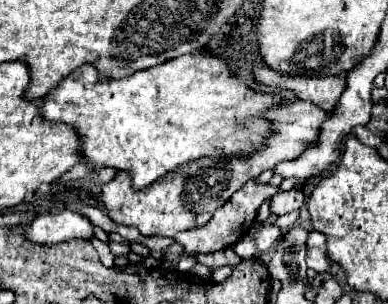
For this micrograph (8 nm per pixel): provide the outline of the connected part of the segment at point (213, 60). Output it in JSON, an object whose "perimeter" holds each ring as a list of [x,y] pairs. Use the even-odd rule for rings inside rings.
{"perimeter":[[[197,50],[195,54],[185,54],[185,56],[179,56],[179,58],[173,58],[173,60],[167,60],[165,64],[157,64],[153,68],[147,68],[147,70],[139,70],[135,72],[133,76],[127,76],[127,78],[105,78],[101,80],[99,78],[99,72],[93,64],[83,64],[81,68],[77,68],[75,72],[71,72],[71,76],[67,76],[67,80],[63,80],[63,84],[59,84],[59,88],[55,88],[53,92],[49,92],[45,96],[45,102],[41,106],[41,114],[43,118],[51,120],[51,122],[67,122],[71,126],[75,126],[75,130],[81,134],[81,154],[85,158],[85,162],[89,162],[91,166],[113,166],[117,170],[125,170],[133,176],[133,188],[145,188],[149,184],[153,184],[157,178],[165,176],[167,172],[179,168],[181,164],[187,164],[187,162],[193,162],[193,160],[201,160],[201,158],[209,158],[209,156],[251,156],[253,152],[257,152],[259,148],[263,148],[265,140],[271,136],[271,130],[273,130],[273,124],[269,124],[269,120],[265,118],[265,112],[269,112],[271,108],[275,106],[281,106],[285,100],[283,96],[279,94],[255,94],[257,90],[249,88],[247,82],[243,78],[239,78],[237,74],[231,72],[231,62],[223,56],[217,56],[217,54],[211,54],[209,50]]]}

